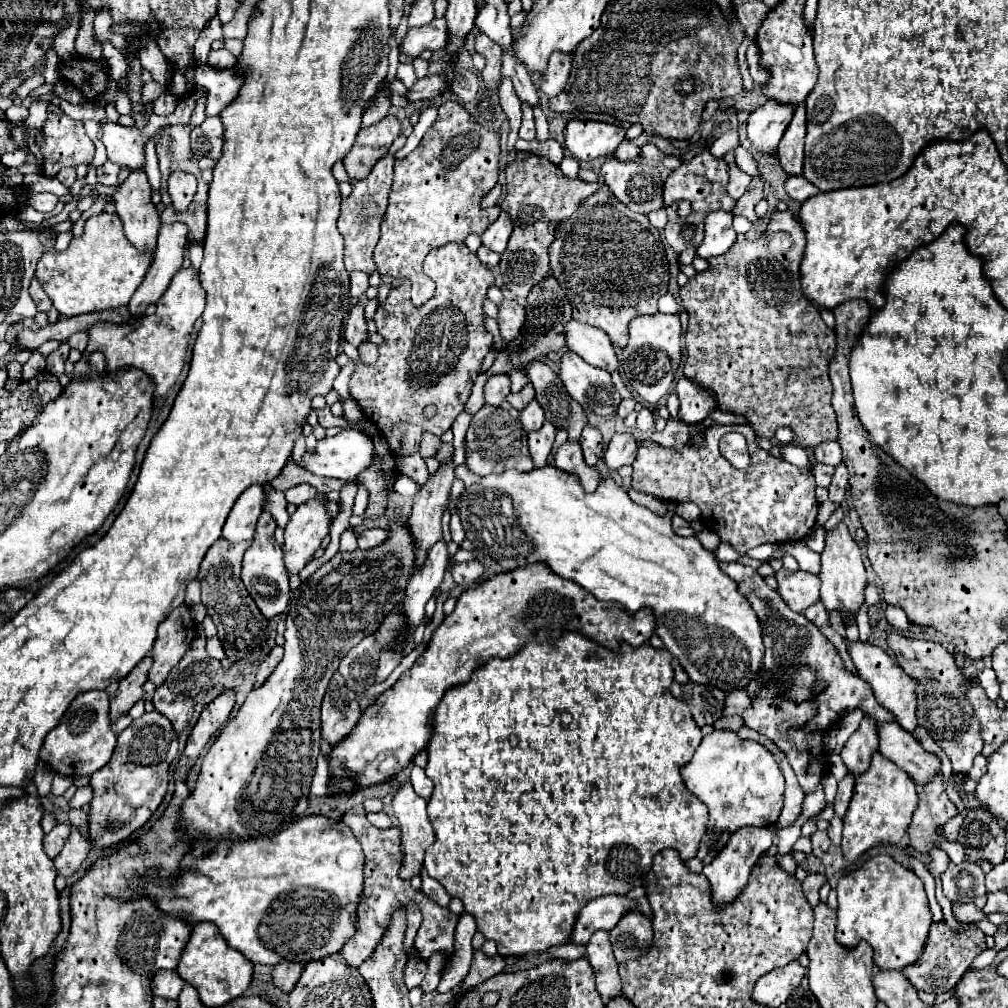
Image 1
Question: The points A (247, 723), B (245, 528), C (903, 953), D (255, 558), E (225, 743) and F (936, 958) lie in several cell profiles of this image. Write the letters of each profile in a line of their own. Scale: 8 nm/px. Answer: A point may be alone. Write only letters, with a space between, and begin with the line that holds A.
A E
B
C
D
F

